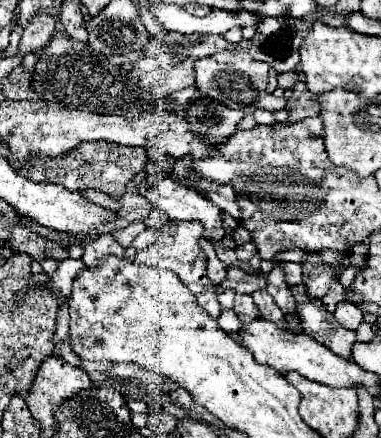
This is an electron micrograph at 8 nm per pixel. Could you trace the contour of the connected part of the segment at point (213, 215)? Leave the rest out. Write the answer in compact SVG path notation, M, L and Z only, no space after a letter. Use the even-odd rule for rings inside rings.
M147 176L139 185L138 192L146 200L150 200L156 208L166 212L170 220L200 220L204 224L204 238L208 240L222 240L224 228L222 228L222 218L220 218L220 208L210 202L206 196L202 196L196 190L190 190L182 184L178 184L172 178L158 178L157 176Z

